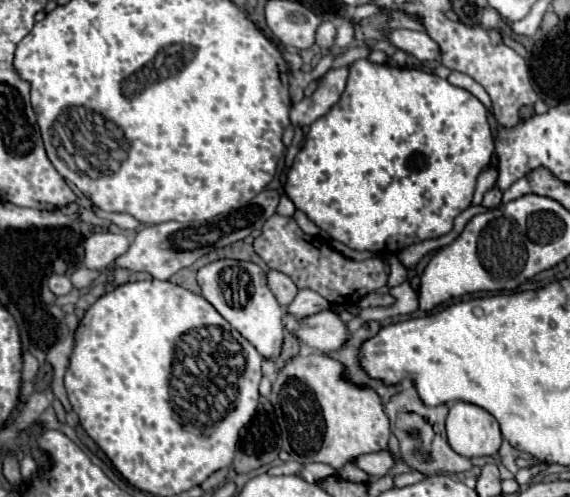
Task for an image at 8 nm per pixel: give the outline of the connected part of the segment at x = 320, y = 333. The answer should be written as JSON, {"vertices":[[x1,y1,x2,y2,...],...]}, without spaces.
{"vertices":[[329,309,309,315,309,317,303,317,303,319,297,319,291,313,287,313,285,327,303,345,309,345,323,353,337,351,349,337,345,323,337,317,337,313,333,313]]}

